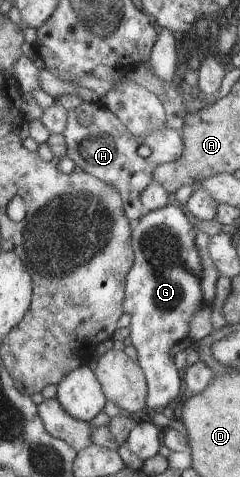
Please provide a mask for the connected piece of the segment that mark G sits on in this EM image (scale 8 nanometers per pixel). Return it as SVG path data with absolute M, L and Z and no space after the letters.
M170 202L164 207L148 211L138 219L138 224L131 231L133 263L125 277L123 291L123 313L130 315L129 337L131 345L137 351L138 365L142 370L147 385L146 412L161 411L165 405L178 395L181 378L172 362L170 349L188 337L188 325L194 311L202 304L200 255L194 243L195 227L188 221L180 205Z

